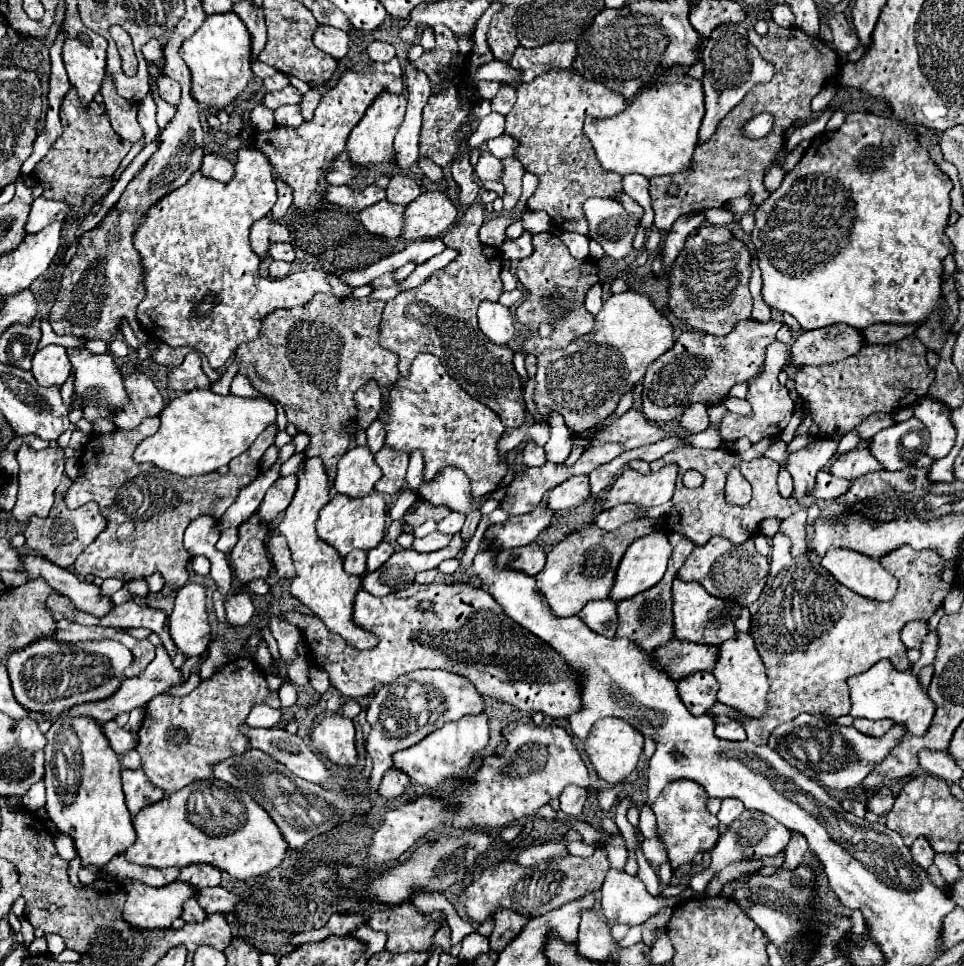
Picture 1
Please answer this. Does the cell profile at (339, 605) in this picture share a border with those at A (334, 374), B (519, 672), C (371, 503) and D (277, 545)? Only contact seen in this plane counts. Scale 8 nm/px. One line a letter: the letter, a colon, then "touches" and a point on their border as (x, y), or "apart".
A: touches (324, 469)
B: touches (355, 623)
C: touches (317, 532)
D: touches (290, 555)

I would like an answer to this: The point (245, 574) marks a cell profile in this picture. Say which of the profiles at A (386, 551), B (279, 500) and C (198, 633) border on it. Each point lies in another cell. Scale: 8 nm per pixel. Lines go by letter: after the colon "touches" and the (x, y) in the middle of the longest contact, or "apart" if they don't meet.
A: apart
B: touches (260, 521)
C: apart

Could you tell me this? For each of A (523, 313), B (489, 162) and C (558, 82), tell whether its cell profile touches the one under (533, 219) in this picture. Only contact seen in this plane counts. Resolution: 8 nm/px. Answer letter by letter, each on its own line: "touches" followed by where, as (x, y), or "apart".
A: touches (546, 231)
B: apart
C: touches (547, 215)

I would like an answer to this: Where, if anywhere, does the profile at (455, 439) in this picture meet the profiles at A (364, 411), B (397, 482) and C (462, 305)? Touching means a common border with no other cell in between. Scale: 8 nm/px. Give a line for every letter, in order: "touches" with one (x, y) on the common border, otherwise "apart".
A: touches (382, 405)
B: touches (396, 449)
C: touches (457, 383)

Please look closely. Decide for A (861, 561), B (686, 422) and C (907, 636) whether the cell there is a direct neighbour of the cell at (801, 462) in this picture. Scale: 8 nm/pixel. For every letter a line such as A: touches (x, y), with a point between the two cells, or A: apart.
A: apart
B: apart
C: apart

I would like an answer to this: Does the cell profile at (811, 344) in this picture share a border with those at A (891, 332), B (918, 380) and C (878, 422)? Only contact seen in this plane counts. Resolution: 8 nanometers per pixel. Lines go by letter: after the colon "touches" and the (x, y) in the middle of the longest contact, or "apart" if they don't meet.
A: touches (863, 337)
B: touches (832, 363)
C: apart

